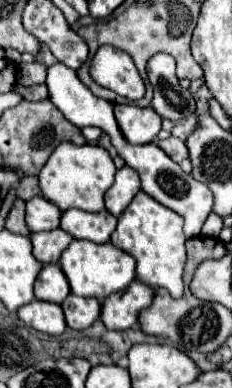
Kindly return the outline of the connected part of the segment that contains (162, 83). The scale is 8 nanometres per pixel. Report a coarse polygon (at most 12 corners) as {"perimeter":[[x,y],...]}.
{"perimeter":[[158,52],[148,60],[152,108],[178,122],[196,102],[176,78],[176,62]]}

